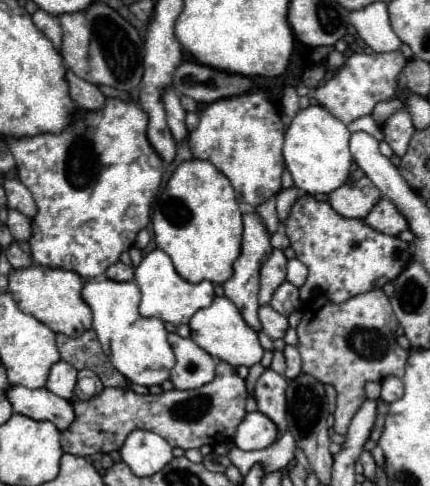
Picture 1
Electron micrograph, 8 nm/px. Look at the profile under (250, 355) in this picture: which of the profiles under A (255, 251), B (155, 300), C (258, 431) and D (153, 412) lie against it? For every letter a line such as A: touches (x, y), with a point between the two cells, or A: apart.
A: touches (240, 314)
B: touches (201, 309)
C: apart
D: touches (229, 365)

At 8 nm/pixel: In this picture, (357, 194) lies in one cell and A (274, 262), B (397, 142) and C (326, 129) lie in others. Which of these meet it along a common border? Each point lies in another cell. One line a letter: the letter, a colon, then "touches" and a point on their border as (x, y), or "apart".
A: apart
B: apart
C: touches (338, 187)

